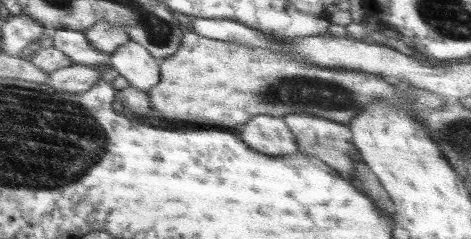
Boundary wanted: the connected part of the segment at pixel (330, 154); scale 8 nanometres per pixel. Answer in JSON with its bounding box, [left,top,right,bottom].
[282,114,364,182]

